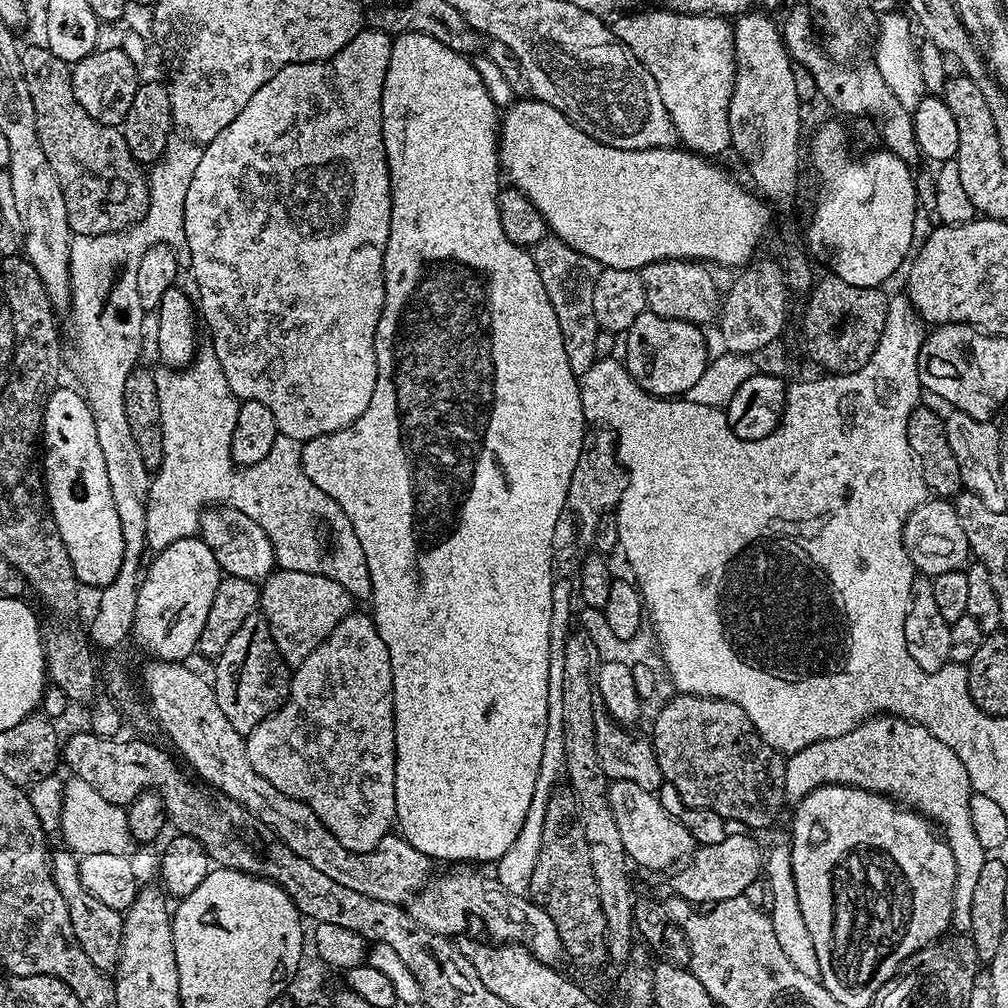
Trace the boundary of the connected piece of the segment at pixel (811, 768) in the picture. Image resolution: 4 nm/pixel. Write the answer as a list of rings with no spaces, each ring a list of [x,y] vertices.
[[[873,716],[865,724],[858,725],[854,730],[838,738],[819,740],[791,753],[787,757],[787,762],[786,797],[789,801],[799,802],[806,794],[810,794],[816,788],[823,788],[826,784],[845,784],[851,788],[861,788],[883,796],[891,796],[893,800],[919,812],[921,816],[931,821],[947,840],[950,852],[954,854],[956,885],[952,899],[951,927],[960,934],[969,931],[973,891],[976,889],[978,874],[984,869],[986,851],[982,843],[978,842],[973,820],[970,818],[970,798],[973,793],[970,774],[966,774],[966,766],[962,766],[958,754],[954,754],[954,750],[950,750],[946,742],[938,742],[938,738],[934,738],[934,734],[926,730],[926,726],[904,720],[901,716]]]

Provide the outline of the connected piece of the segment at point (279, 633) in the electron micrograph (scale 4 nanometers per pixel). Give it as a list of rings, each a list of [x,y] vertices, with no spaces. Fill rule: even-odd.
[[[280,568],[273,571],[260,588],[259,611],[270,626],[270,634],[280,651],[280,657],[295,670],[338,626],[338,622],[353,611],[352,596],[341,584],[326,578],[321,572],[303,572]]]

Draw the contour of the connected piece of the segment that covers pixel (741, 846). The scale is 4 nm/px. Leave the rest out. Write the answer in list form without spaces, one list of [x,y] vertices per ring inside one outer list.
[[[736,830],[715,846],[697,847],[687,863],[671,873],[671,891],[693,906],[711,906],[718,900],[745,895],[747,888],[762,876],[762,852],[760,856],[760,848],[752,836],[755,835]]]

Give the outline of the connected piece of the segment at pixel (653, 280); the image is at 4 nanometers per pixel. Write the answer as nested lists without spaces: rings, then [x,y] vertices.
[[[659,260],[639,269],[642,290],[646,290],[647,311],[701,326],[713,323],[720,310],[722,292],[716,289],[716,280],[707,270],[703,263],[694,260]]]

